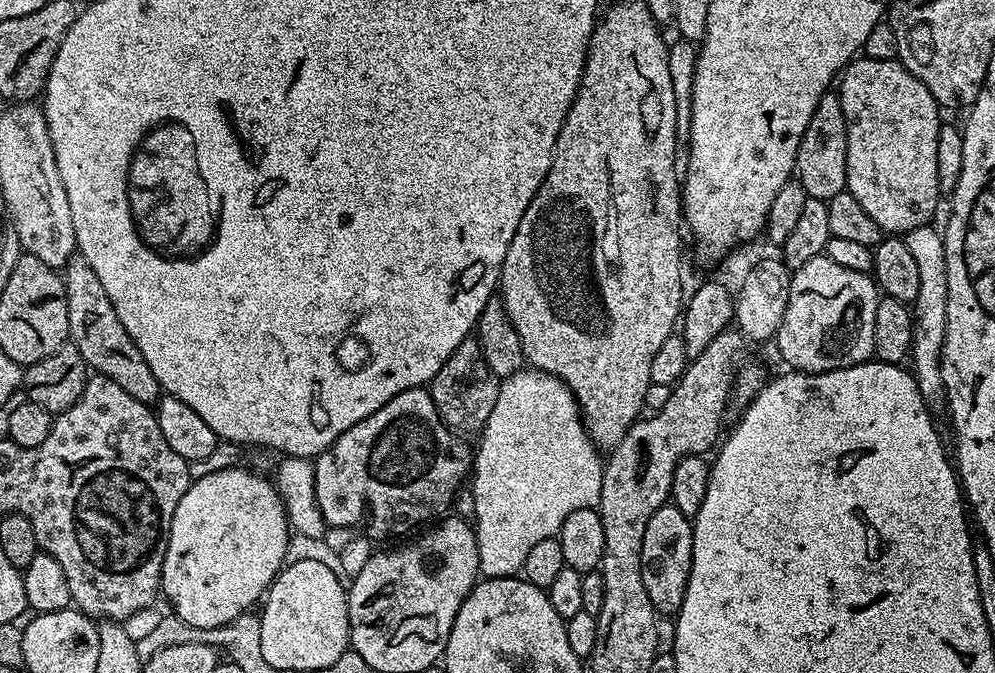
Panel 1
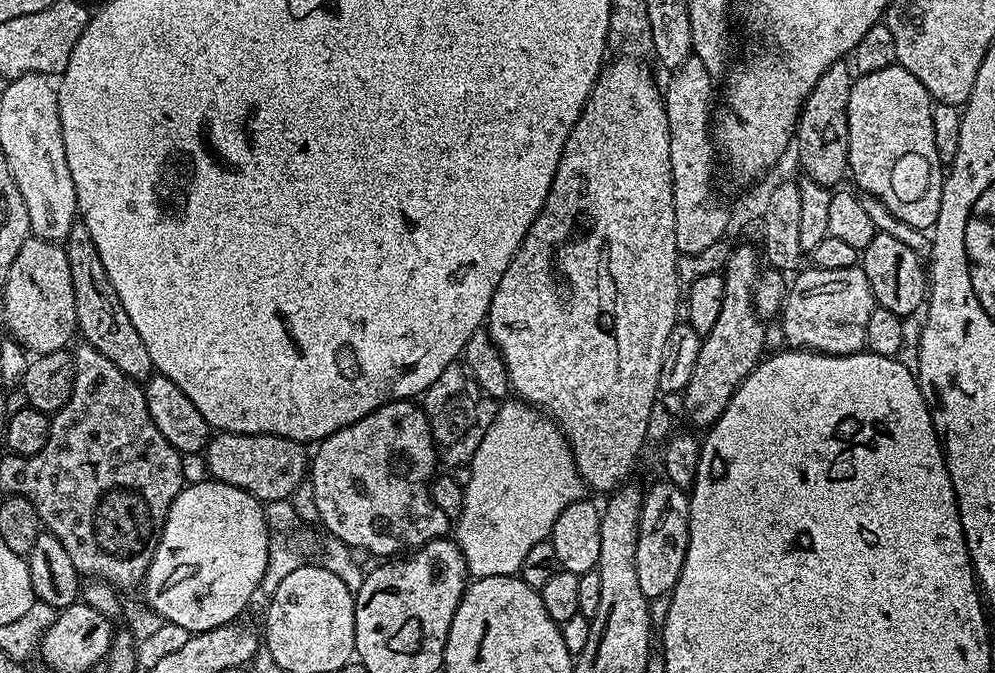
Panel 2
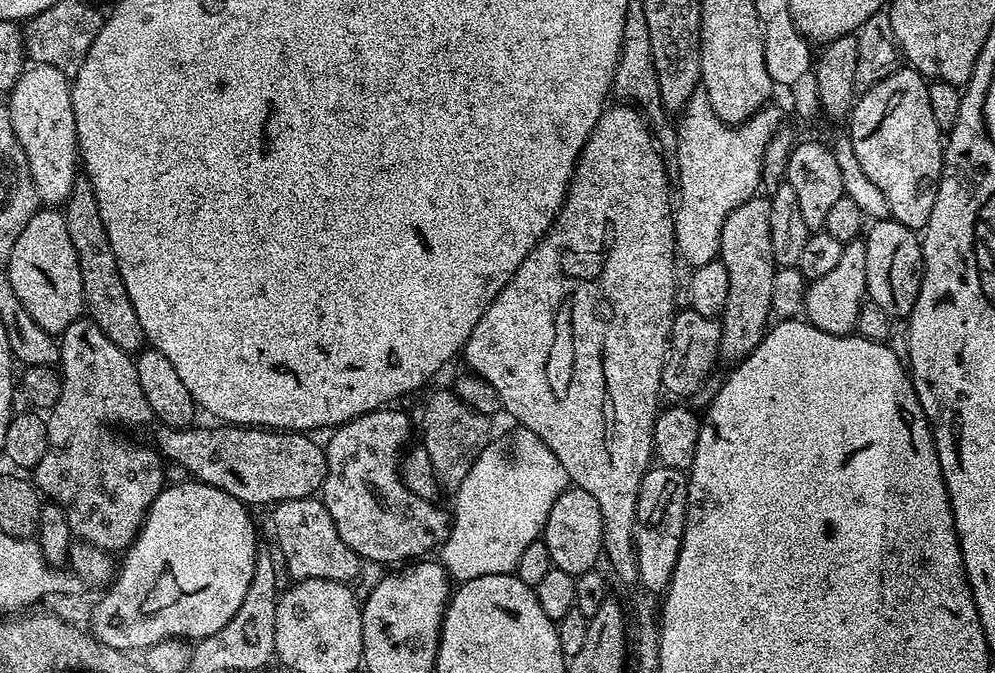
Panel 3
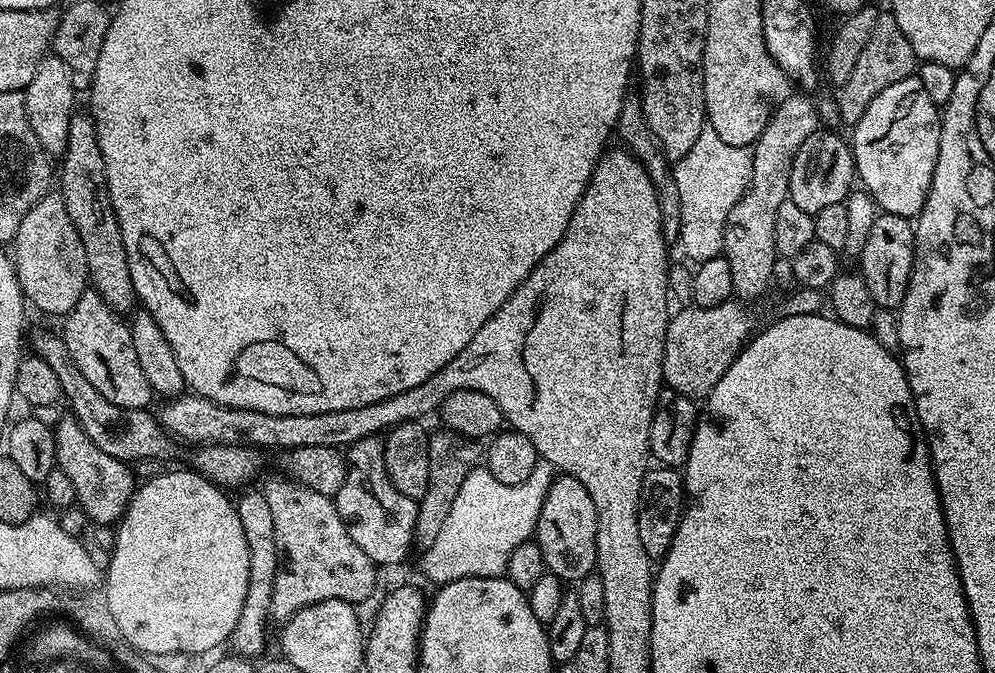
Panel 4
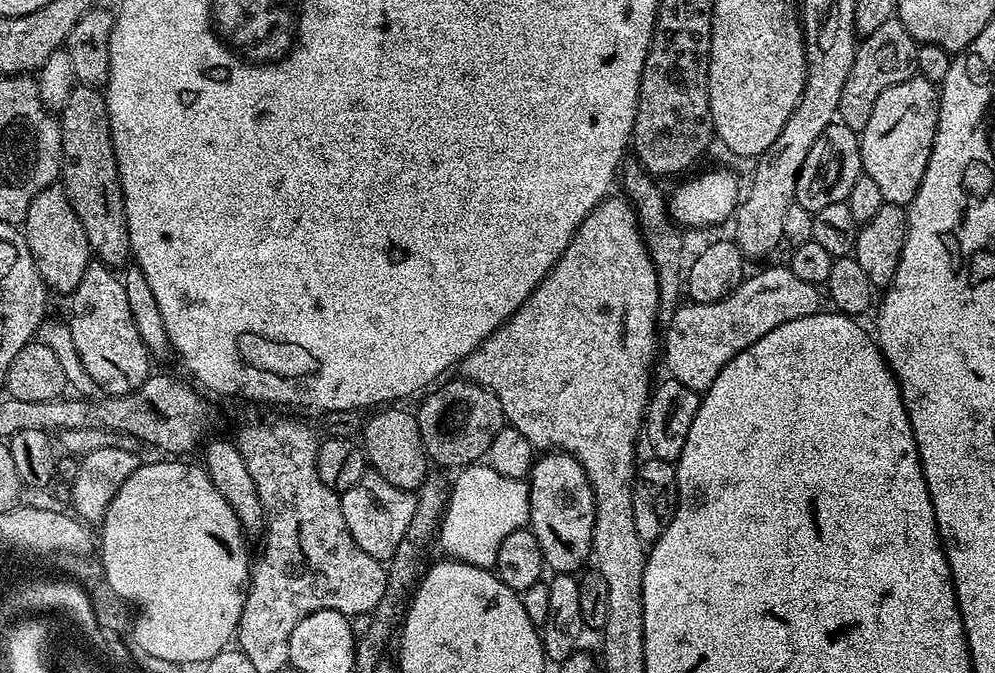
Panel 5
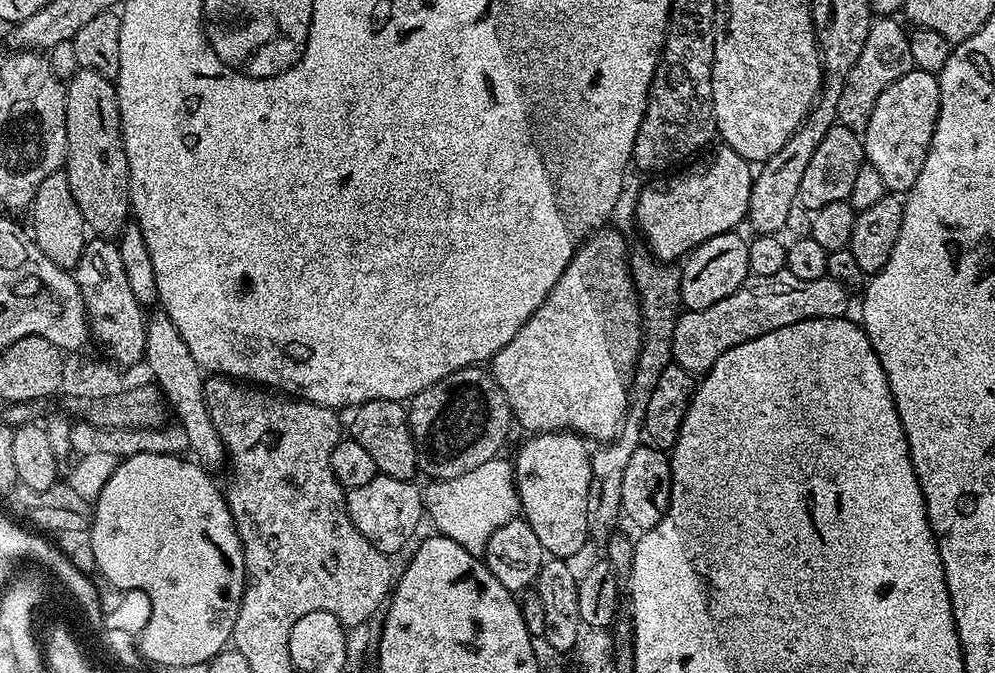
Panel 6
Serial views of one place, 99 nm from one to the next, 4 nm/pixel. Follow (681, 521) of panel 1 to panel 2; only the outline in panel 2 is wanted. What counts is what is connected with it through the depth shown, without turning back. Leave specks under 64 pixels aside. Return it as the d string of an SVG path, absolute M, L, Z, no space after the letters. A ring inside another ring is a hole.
M660 478L643 493L644 501L640 507L640 525L638 526L638 550L636 551L636 569L638 586L649 601L656 602L659 596L667 597L674 590L686 562L686 550L690 538L689 493L674 486L666 478Z

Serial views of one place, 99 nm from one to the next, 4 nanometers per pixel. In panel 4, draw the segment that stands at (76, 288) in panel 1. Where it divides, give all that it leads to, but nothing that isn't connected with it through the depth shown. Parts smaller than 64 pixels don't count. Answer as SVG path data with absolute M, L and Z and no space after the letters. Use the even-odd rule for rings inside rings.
M73 111L62 159L64 161L58 164L58 191L66 202L66 214L70 214L74 230L78 230L78 238L82 238L91 287L112 307L113 312L131 313L138 301L130 278L130 262L126 262L126 246L122 246L118 218L114 214L104 177L104 163L96 146L96 129L92 127L92 118L87 111Z

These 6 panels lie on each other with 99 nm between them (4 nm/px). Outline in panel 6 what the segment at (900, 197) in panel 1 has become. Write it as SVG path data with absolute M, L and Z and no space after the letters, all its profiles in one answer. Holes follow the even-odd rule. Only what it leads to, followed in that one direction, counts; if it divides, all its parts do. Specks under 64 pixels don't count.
M913 70L898 82L882 90L882 98L874 102L874 114L862 134L864 159L882 177L885 189L892 194L906 194L918 182L940 109L940 82L935 72Z

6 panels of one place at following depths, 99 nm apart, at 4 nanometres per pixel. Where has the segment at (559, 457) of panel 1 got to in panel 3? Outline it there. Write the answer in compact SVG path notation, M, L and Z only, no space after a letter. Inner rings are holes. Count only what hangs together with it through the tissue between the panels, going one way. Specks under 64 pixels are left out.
M517 427L515 431L508 452L502 445L489 442L474 466L470 466L470 474L455 489L452 532L438 549L439 563L453 581L515 573L526 546L541 539L550 506L570 486L566 470L562 470L546 442L525 428Z

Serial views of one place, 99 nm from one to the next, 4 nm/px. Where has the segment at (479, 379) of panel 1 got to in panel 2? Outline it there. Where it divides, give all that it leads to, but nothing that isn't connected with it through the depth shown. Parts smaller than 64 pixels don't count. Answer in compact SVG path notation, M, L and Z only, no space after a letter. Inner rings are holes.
M455 363L442 370L422 393L422 407L436 443L439 463L456 468L471 461L474 450L478 450L478 442L486 438L486 430L490 430L490 422L494 422L498 404L481 390L471 374Z

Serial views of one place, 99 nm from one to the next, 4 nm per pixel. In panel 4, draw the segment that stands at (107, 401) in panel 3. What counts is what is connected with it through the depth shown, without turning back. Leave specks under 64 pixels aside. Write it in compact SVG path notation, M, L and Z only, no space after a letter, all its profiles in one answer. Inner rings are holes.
M85 290L72 311L63 317L62 324L66 350L70 350L74 366L86 374L86 382L90 382L102 398L110 398L119 408L148 408L151 405L154 393L150 382L146 382L146 374L142 374L142 365L132 345L132 329L123 315L113 312L94 290ZM65 418L54 428L56 434L56 467L66 470L70 482L74 482L75 503L79 511L88 516L93 525L115 525L132 501L132 494L138 487L138 480L132 477L132 472L127 463L118 458L110 458L82 430L77 420Z

